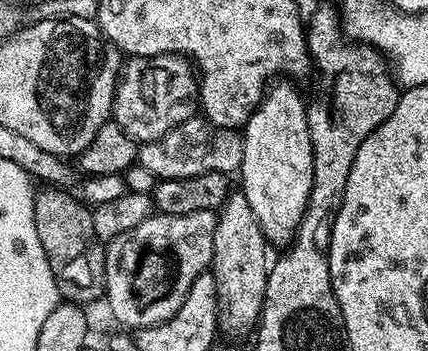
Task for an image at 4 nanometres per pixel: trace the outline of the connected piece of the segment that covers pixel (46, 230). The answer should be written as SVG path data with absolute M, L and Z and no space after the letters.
M42 189L34 195L36 236L40 236L44 256L48 256L59 295L75 304L99 301L106 292L106 247L96 236L91 207L79 202L69 189Z

